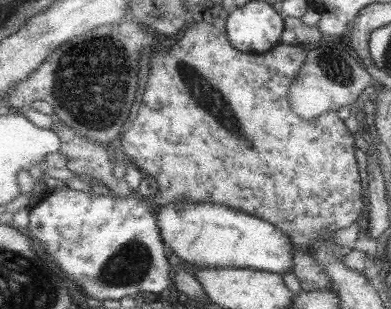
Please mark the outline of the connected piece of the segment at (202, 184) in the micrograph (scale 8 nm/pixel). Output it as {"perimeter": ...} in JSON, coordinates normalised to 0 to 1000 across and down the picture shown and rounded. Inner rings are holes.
{"perimeter":[[[535,58],[514,74],[491,81],[471,110],[471,120],[437,149],[430,168],[396,168],[386,194],[386,239],[381,239],[381,278],[371,291],[366,343],[355,356],[355,375],[340,395],[340,414],[315,427],[309,453],[309,485],[320,498],[320,515],[335,518],[355,537],[366,563],[391,570],[407,589],[407,621],[391,634],[394,654],[412,673],[422,660],[478,660],[478,654],[555,654],[570,667],[596,667],[596,680],[627,680],[632,693],[655,696],[657,706],[678,709],[698,722],[737,757],[747,796],[767,812],[783,816],[829,744],[872,744],[893,738],[916,718],[928,686],[928,631],[923,631],[923,576],[918,576],[918,537],[908,518],[903,492],[903,447],[898,427],[887,421],[882,395],[862,375],[857,359],[841,359],[801,395],[780,395],[765,382],[765,369],[749,362],[747,330],[742,327],[742,294],[749,291],[749,265],[765,239],[785,194],[785,152],[777,149],[729,149],[716,142],[683,172],[627,172],[596,152],[586,133],[581,97],[565,104],[565,91],[537,78]]]}

